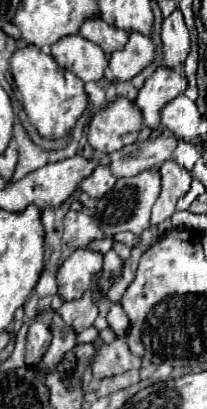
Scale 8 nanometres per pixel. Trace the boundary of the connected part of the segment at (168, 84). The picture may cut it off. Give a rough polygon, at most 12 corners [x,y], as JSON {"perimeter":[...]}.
{"perimeter":[[156,68],[136,96],[160,136],[160,108],[186,90],[180,70]]}

